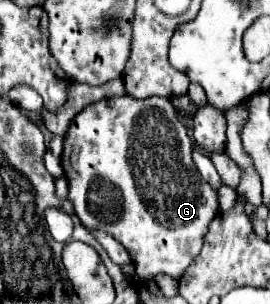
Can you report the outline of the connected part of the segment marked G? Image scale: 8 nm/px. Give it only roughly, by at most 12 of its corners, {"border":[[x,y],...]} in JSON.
{"border":[[93,102],[63,138],[67,198],[181,278],[217,216],[171,102]]}

